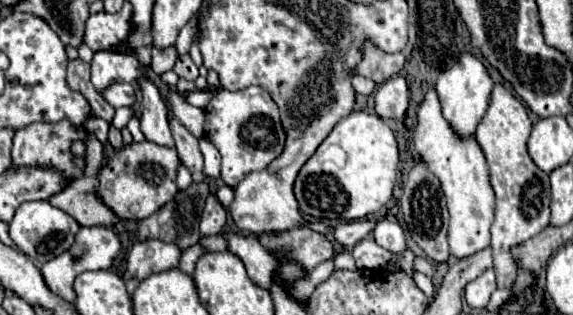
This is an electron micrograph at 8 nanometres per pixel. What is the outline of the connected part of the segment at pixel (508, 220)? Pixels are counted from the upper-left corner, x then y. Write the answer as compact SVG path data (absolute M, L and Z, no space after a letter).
M494 85L488 111L484 113L476 139L484 149L490 167L490 185L496 193L496 219L492 225L492 257L498 289L510 289L516 281L520 265L512 255L512 249L538 235L550 221L550 181L548 173L540 171L526 151L532 123L528 111L510 91L502 85Z

